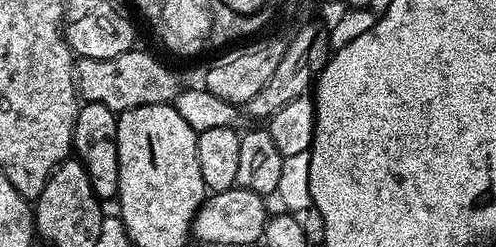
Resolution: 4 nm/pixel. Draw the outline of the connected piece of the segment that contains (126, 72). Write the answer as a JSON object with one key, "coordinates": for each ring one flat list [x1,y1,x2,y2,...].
{"coordinates":[[136,47,125,55,117,55,113,59,85,59,78,58,75,67,75,88,84,102,105,103,105,107,112,109,116,115,133,107,146,105,170,105,181,90,181,83,175,78,171,69,166,69,151,53,142,53,142,48]]}

